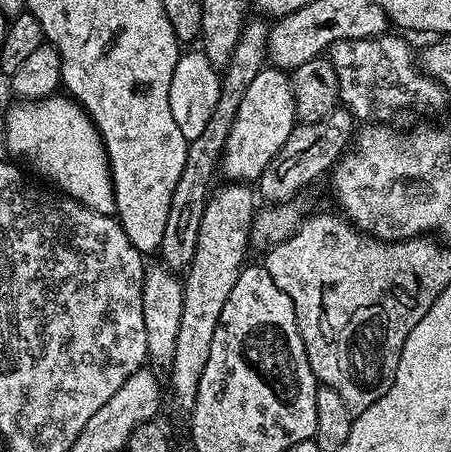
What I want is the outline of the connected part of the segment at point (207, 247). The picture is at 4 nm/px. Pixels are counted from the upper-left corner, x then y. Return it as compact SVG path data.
M228 181L223 184L225 187L217 186L212 194L208 196L208 204L202 213L202 225L198 225L198 245L194 249L194 257L192 262L186 268L186 274L183 276L184 296L182 297L182 325L178 325L178 341L174 344L174 357L170 364L170 372L172 371L172 395L176 398L176 407L184 413L191 413L196 404L198 397L198 381L202 381L202 369L206 369L206 361L210 361L210 344L214 341L214 329L218 325L218 317L222 317L222 309L226 305L226 297L230 297L230 289L234 289L234 281L238 281L241 271L246 266L244 258L248 255L248 247L250 248L250 232L252 230L252 221L254 218L254 206L252 207L252 195L254 199L254 191L251 186L245 185L240 181Z

